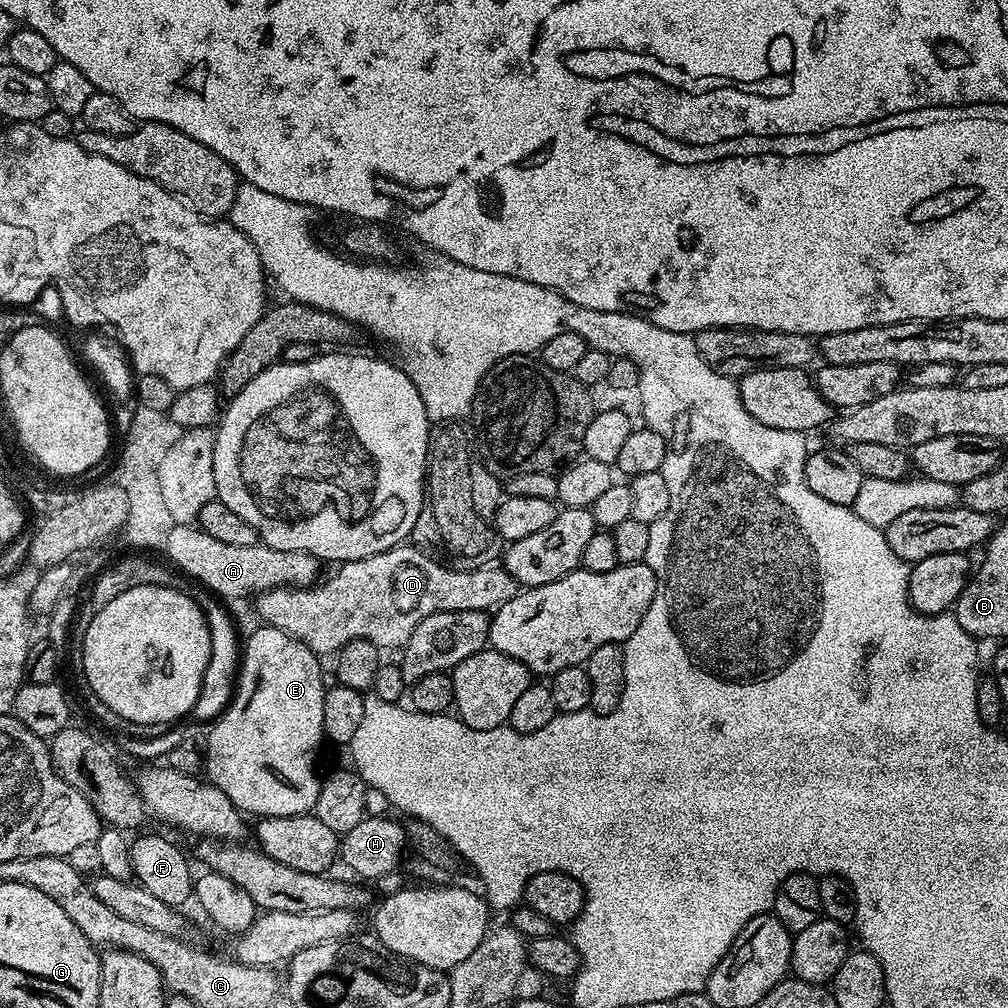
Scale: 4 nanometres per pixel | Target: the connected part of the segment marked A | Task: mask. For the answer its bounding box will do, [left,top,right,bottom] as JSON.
[162,524,321,601]

